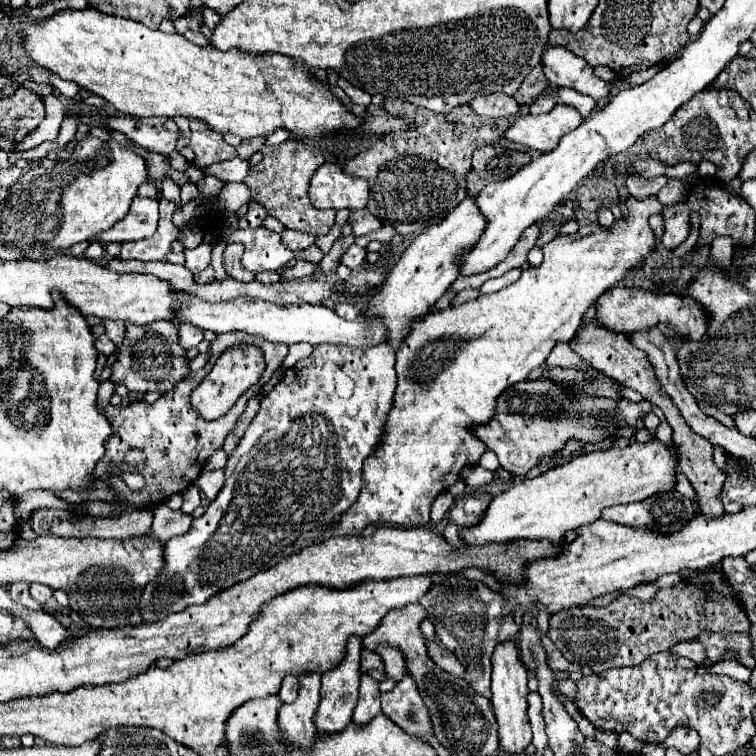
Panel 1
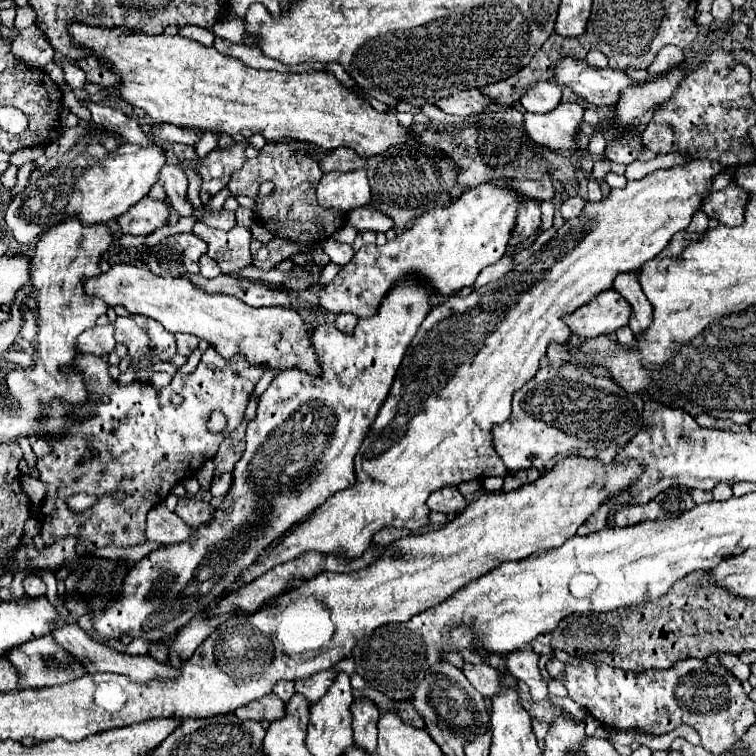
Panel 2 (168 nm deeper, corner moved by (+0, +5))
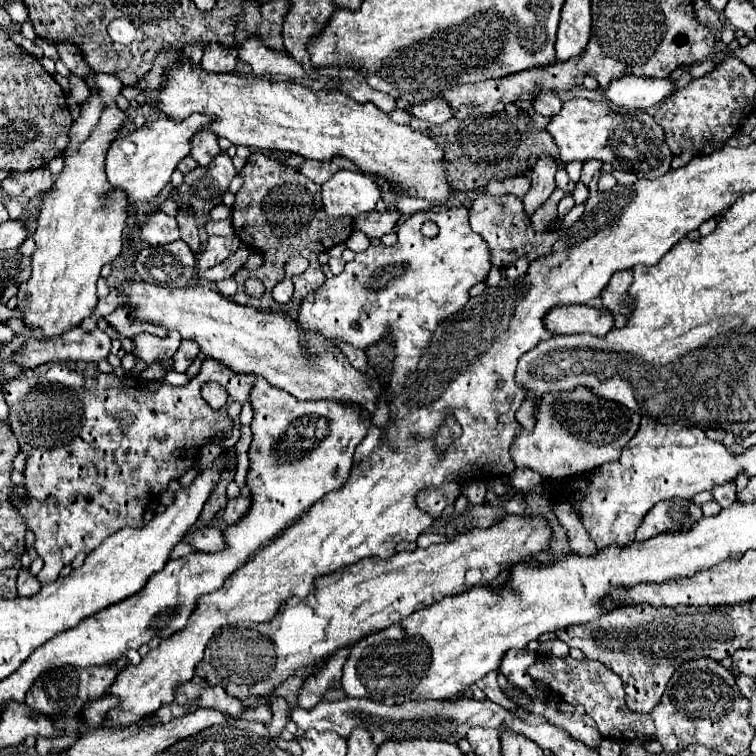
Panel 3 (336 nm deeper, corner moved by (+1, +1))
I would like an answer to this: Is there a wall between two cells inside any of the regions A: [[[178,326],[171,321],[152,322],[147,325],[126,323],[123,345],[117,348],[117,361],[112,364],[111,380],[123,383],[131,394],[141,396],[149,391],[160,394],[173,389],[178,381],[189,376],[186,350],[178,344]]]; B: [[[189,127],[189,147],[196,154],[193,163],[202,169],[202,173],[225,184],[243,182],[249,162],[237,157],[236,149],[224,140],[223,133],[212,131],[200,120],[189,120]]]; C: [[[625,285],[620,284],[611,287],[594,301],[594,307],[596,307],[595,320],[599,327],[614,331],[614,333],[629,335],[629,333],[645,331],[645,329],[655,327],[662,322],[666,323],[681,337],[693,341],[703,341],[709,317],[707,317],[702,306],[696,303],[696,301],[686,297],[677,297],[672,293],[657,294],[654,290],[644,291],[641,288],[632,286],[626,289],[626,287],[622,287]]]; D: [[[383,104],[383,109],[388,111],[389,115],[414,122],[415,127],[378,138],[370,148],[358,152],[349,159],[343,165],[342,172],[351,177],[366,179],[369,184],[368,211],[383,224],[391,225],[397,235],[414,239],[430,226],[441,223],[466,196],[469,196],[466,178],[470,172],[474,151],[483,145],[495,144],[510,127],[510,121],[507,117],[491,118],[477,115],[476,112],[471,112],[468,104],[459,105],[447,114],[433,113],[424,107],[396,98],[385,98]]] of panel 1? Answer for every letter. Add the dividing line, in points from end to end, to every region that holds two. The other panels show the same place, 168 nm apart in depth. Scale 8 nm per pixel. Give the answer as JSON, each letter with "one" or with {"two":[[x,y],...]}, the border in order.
{"A":"one","B":{"two":[[236,156],[218,161],[201,168]]},"C":"one","D":"one"}

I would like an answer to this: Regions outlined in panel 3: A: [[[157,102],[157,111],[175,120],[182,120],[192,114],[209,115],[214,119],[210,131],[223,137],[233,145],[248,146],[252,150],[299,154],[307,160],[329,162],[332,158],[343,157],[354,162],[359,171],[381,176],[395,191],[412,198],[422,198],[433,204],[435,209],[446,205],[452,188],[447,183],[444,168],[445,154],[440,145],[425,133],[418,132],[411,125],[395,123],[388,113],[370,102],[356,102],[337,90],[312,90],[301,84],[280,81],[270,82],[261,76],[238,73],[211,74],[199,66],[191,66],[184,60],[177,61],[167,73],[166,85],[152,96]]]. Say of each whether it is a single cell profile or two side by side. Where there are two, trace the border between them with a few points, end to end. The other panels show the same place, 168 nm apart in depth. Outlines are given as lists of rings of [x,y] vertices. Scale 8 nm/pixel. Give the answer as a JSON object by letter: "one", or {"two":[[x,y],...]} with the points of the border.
{"A":"one"}

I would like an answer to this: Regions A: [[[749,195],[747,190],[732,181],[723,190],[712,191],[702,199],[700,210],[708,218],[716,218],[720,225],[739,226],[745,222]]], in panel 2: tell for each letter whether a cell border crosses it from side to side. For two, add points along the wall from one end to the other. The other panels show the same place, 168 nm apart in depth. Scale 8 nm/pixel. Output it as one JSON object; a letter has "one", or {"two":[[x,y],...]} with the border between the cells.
{"A":"one"}

